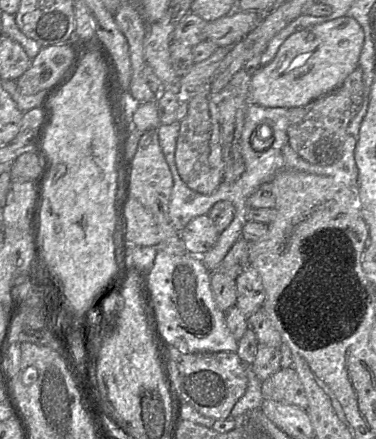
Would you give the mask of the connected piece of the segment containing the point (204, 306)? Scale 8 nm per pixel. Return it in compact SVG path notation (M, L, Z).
M163 249L158 250L153 266L148 272L145 284L157 328L166 343L182 353L237 352L238 341L227 328L225 312L221 311L215 303L210 279L211 273L204 267L201 260L191 255L172 255Z

